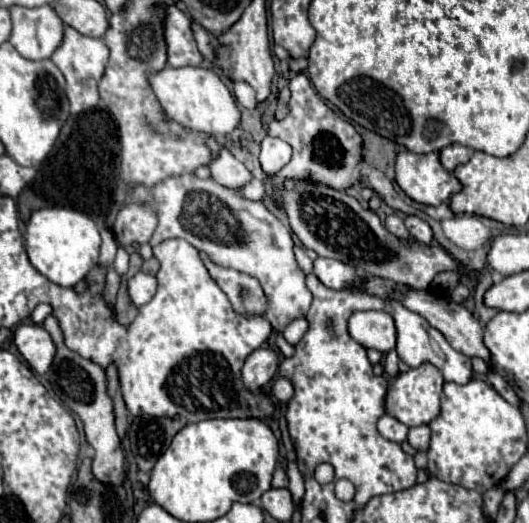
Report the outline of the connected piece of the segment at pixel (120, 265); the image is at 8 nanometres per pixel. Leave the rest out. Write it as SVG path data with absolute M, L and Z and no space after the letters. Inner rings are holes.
M119 246L117 250L117 256L115 256L115 262L113 262L113 268L119 272L119 274L125 274L127 272L127 266L129 266L129 252Z

